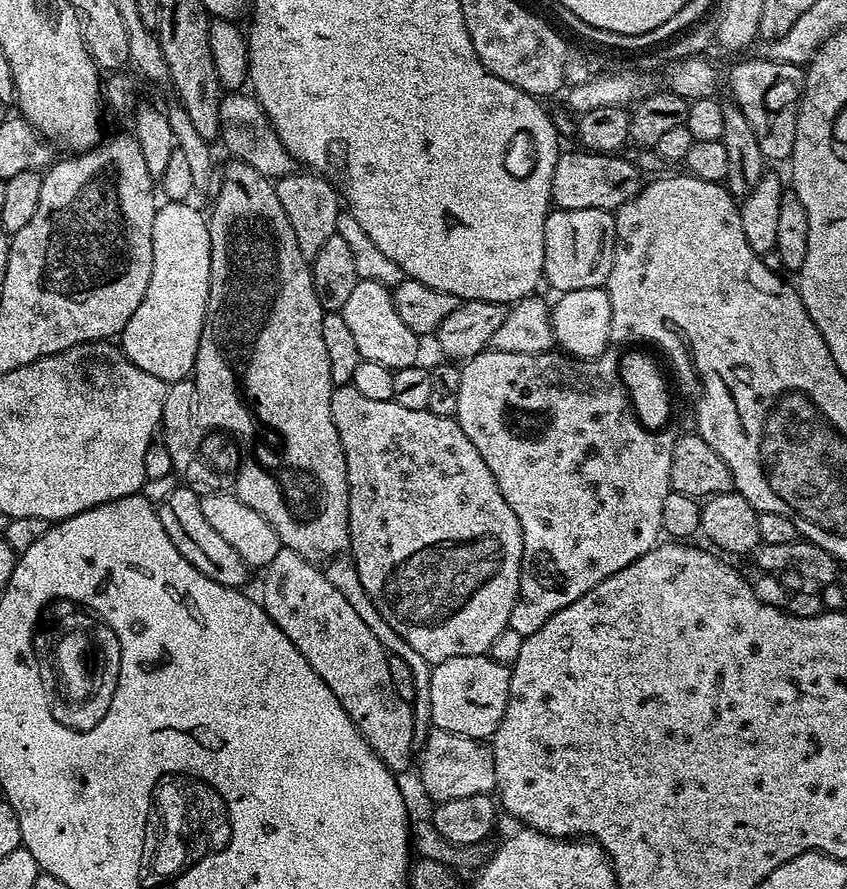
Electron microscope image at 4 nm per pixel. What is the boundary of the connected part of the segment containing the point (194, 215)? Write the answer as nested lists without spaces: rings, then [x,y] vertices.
[[[164,202],[156,209],[154,218],[154,266],[150,274],[150,286],[146,286],[146,295],[142,297],[142,302],[134,314],[130,314],[130,322],[126,322],[123,332],[118,337],[118,343],[124,349],[130,362],[146,374],[154,374],[154,378],[162,378],[165,382],[173,380],[187,380],[193,375],[196,366],[196,355],[198,354],[198,342],[202,338],[202,326],[204,325],[204,311],[208,305],[208,287],[210,286],[210,234],[208,233],[208,222],[203,211],[189,208],[184,202]]]

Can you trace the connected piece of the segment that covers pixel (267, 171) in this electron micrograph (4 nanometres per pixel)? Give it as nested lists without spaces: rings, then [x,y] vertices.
[[[236,90],[231,94],[225,95],[220,101],[220,140],[222,144],[228,147],[229,153],[227,155],[254,166],[254,170],[258,170],[263,176],[269,178],[288,175],[294,168],[292,156],[286,150],[286,146],[282,146],[278,134],[272,128],[267,114],[262,110],[262,106],[257,102],[255,95],[247,94],[248,96],[243,96],[244,94],[243,91]]]

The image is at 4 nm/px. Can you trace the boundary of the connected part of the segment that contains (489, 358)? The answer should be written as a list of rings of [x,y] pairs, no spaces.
[[[485,350],[460,368],[460,377],[462,386],[458,390],[458,410],[454,418],[462,426],[466,438],[474,442],[486,466],[490,466],[490,474],[494,474],[494,482],[498,482],[502,498],[510,502],[510,510],[518,514],[518,522],[522,526],[520,589],[514,602],[514,610],[510,610],[508,627],[513,633],[517,632],[517,637],[523,638],[534,634],[534,630],[538,630],[546,621],[554,618],[558,610],[570,606],[570,602],[594,590],[598,582],[610,578],[610,574],[618,574],[618,570],[630,566],[630,562],[642,558],[642,554],[656,547],[662,536],[662,502],[672,487],[670,458],[674,436],[671,436],[668,430],[648,431],[640,424],[632,405],[632,397],[629,396],[628,387],[620,373],[620,356],[608,350],[601,351],[593,360],[582,360],[556,350],[538,354]]]

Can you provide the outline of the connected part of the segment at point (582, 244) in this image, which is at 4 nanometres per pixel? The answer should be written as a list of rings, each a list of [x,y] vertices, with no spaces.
[[[587,208],[549,211],[544,227],[543,279],[557,293],[604,288],[616,257],[616,218],[612,212]]]

